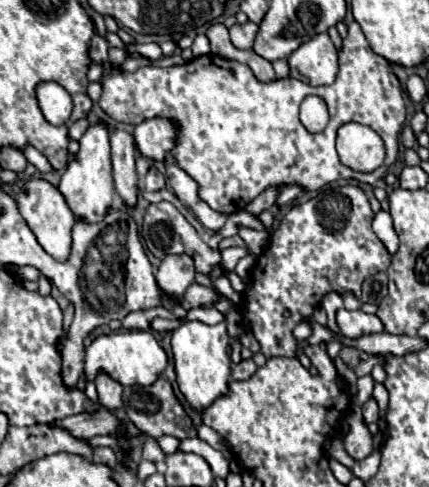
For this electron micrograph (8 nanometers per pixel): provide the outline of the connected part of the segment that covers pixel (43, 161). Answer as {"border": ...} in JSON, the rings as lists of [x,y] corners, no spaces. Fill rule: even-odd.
{"border":[[[29,144],[29,148],[23,148],[21,152],[23,152],[23,156],[25,156],[25,158],[27,158],[39,172],[51,172],[51,170],[53,170],[53,168],[49,166],[47,158],[45,158],[41,152],[37,152],[31,144]]]}

